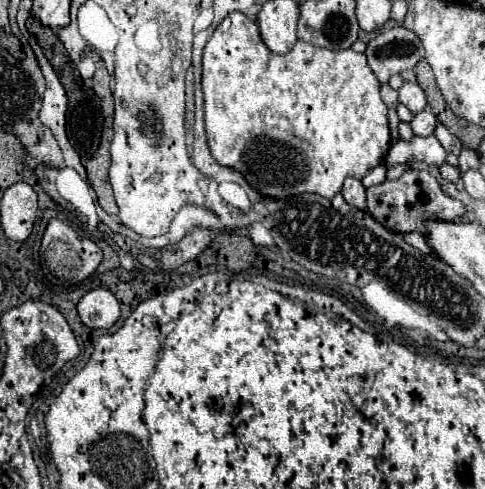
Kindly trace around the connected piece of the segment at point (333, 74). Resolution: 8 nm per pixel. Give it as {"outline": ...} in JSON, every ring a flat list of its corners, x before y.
{"outline":[[231,12,217,26,211,40,205,44,201,86,203,86,203,94,205,94,207,142,209,142,213,158,221,166,231,166,231,168,239,170,247,178,247,182,265,196,287,198,287,196,297,196,297,194,303,194,303,192,315,192,315,194,321,194,325,198,333,198,337,192,341,192,343,180,347,176,353,176,353,178,361,180,371,168,385,162,385,156,387,156,387,150,389,150,389,140,391,140,389,126,387,126,387,106,383,104,383,100,379,96,379,80,375,78,373,70,369,68,369,64,365,60,365,54,357,54,351,48,349,50,329,50,329,48,317,48,317,46,311,46,303,40,297,40,297,44,291,48,291,52,279,56,279,54,273,54,263,44,261,36,259,36,259,28,257,28,253,18,247,18,241,12]]}

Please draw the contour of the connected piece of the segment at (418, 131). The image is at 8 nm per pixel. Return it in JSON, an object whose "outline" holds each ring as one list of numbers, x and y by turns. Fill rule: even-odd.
{"outline":[[427,106,427,108,421,110,419,114,415,114,409,124,411,124,415,136,431,136,433,130,435,130,435,126,437,126,437,118,433,116,431,108]]}

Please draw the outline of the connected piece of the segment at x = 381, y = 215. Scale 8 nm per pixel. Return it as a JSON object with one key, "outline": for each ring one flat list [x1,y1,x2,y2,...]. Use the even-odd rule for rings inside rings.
{"outline":[[407,170,403,176,401,176,401,182,395,182,393,186,387,186,383,184,381,188,373,186,373,188,367,188,367,212,381,224,385,226,387,230,391,232,421,232,425,234,425,220,435,220,435,218,441,218,441,220,459,220,463,214,465,214,465,206,455,200,455,198,449,198,439,182,425,170]]}

